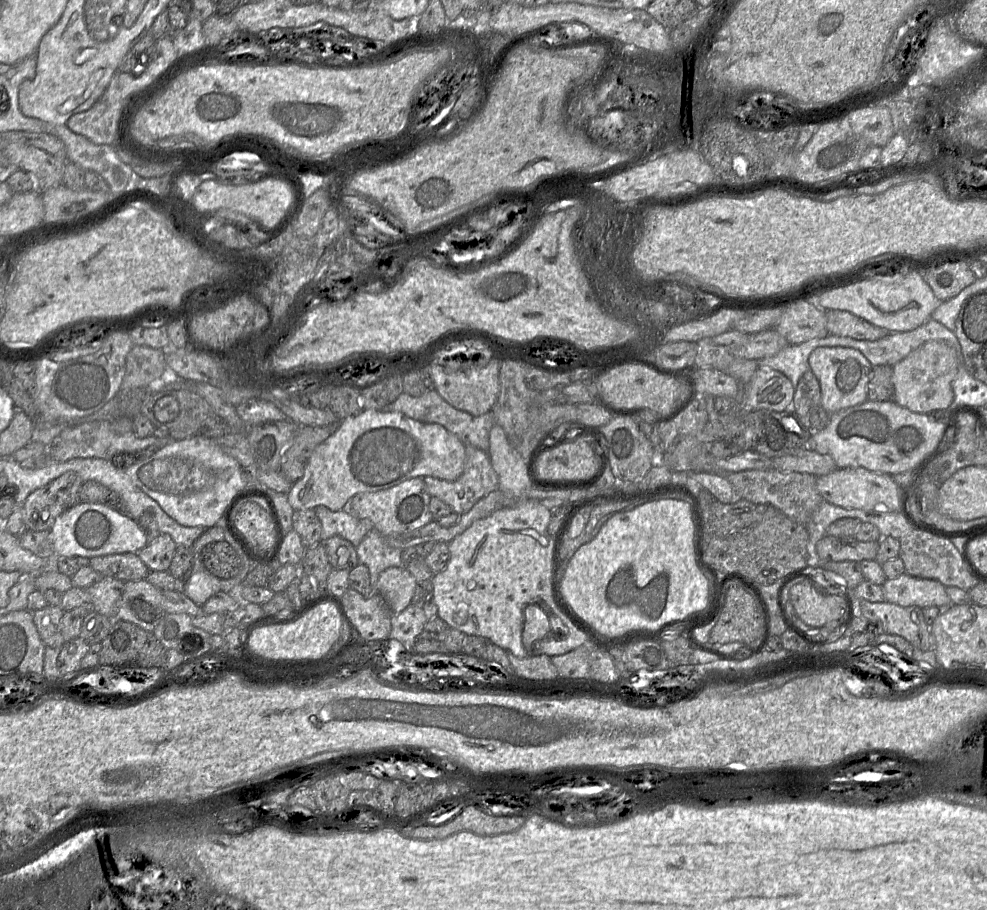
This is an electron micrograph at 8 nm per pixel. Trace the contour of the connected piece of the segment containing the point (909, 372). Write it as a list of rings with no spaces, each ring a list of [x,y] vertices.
[[[931,340],[913,350],[893,366],[893,400],[919,414],[934,414],[953,405],[952,382],[959,369],[959,353],[943,341]]]

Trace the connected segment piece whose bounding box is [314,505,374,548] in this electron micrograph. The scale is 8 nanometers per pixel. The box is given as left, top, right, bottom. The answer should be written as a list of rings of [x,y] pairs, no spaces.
[[[323,505],[314,508],[322,526],[321,541],[333,536],[341,536],[355,548],[360,544],[370,529],[374,529],[369,520],[358,519],[349,509],[331,511]]]

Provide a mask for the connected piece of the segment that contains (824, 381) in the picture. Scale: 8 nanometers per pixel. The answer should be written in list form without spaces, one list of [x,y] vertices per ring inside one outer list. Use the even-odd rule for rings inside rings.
[[[818,347],[808,358],[809,368],[816,376],[821,390],[821,406],[829,414],[856,406],[868,400],[867,385],[871,378],[873,366],[858,350],[850,347]]]

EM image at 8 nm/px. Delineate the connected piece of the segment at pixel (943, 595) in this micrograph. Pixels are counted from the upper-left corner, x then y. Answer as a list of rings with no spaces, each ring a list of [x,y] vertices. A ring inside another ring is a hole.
[[[904,573],[895,579],[886,579],[882,588],[885,601],[902,607],[947,608],[952,605],[946,587],[933,579],[917,578]]]

